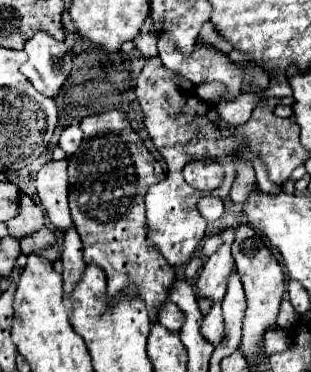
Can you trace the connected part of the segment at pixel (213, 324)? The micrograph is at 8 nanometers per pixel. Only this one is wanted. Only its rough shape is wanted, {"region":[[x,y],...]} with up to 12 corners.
{"region":[[221,302],[201,324],[201,336],[219,346],[223,340]]}

